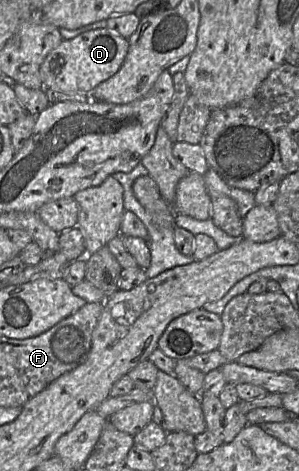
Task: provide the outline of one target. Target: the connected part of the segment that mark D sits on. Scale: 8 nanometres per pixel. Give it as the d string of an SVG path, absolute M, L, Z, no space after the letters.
M107 28L86 31L75 38L63 40L46 56L40 67L43 86L65 93L90 96L101 82L120 69L128 49L128 39Z

